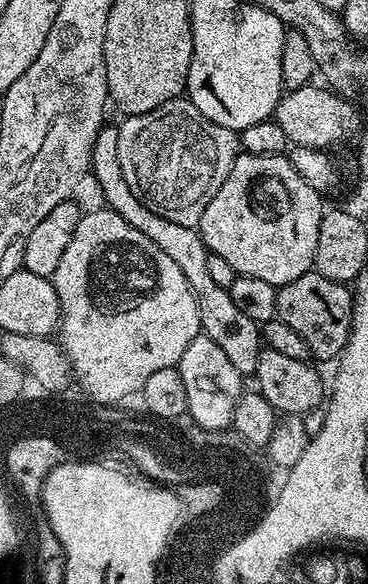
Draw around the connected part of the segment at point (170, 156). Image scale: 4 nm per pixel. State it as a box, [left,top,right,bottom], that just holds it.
[117,98,239,228]

